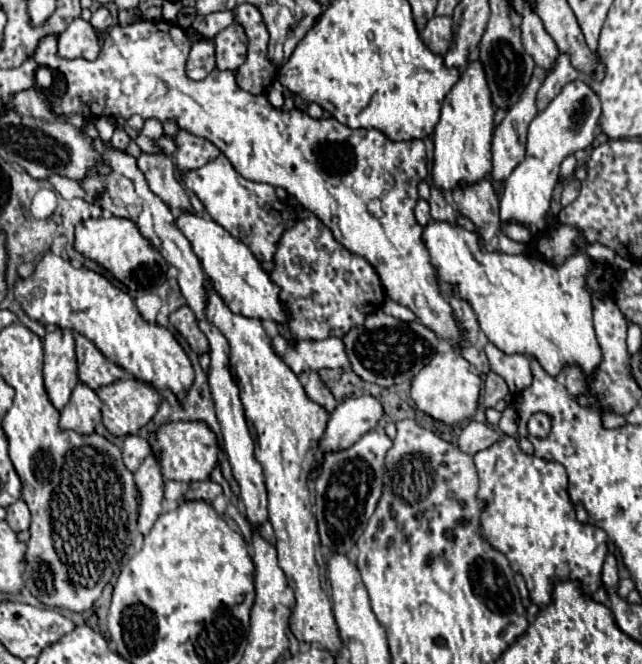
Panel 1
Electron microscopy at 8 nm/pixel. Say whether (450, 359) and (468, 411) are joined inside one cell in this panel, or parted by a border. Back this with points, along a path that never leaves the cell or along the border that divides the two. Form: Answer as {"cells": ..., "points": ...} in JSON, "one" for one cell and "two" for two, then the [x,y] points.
{"cells":"one","points":[[454,404]]}

